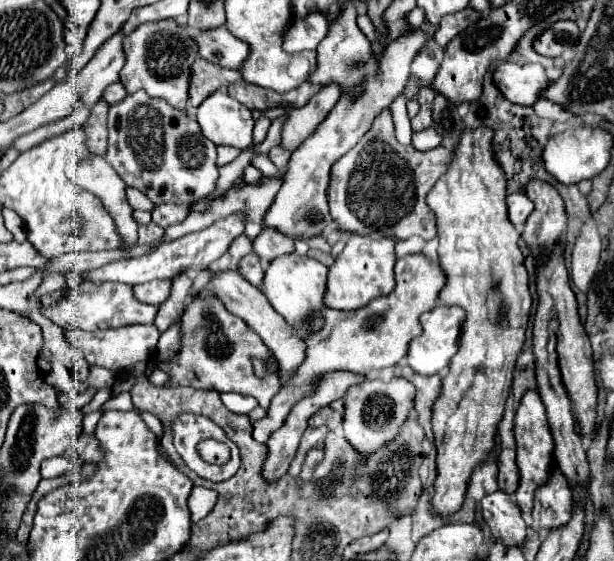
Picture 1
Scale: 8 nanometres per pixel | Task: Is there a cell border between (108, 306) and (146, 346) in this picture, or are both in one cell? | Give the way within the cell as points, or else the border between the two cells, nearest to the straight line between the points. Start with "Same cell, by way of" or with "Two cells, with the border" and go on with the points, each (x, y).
Two cells, with the border (68, 330), (97, 331), (107, 328), (115, 329), (118, 327), (125, 327), (128, 325), (154, 324)

